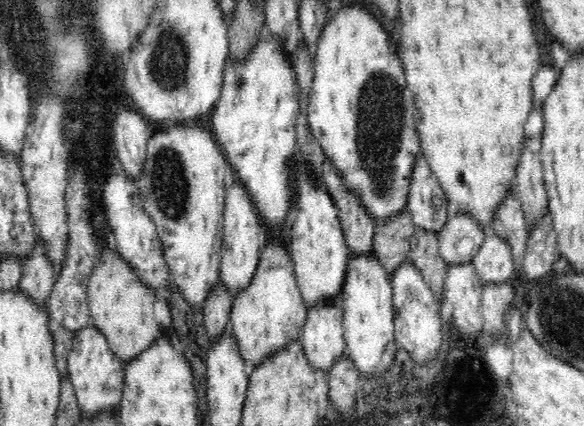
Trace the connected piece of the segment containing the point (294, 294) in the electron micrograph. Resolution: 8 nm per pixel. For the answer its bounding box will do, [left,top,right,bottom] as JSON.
[229,235,308,367]

